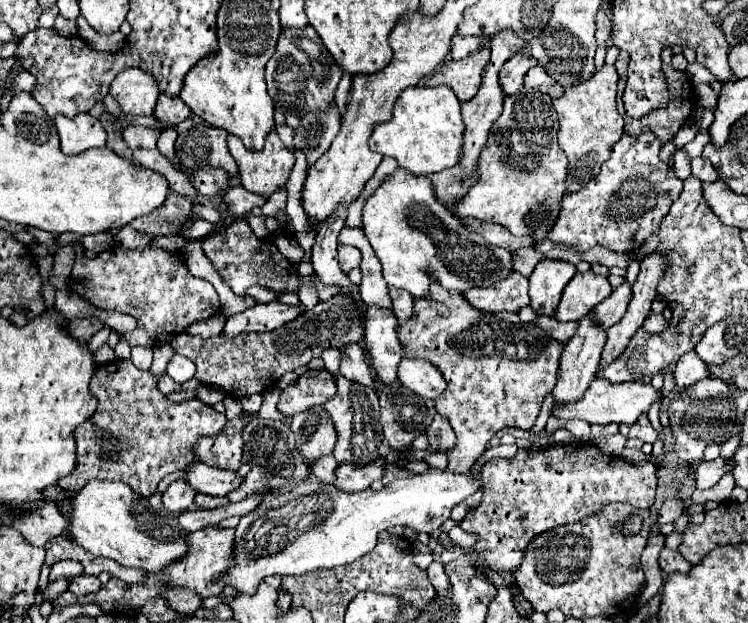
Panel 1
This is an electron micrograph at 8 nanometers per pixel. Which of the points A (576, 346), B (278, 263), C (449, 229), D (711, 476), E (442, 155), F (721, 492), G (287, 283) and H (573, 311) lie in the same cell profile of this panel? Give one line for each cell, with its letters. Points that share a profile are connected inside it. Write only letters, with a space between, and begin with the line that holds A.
A
B G
C
D
E
F
H

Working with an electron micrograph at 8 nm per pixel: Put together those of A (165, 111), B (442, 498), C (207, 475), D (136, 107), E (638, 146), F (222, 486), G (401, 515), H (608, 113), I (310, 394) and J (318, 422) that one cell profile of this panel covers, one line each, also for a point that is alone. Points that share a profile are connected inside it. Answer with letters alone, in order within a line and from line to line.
A
B G
C F
D
E
H
I
J

